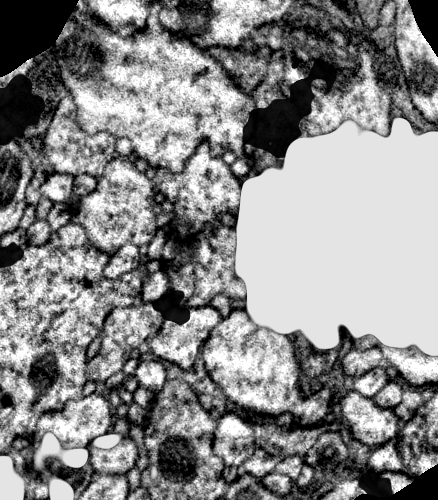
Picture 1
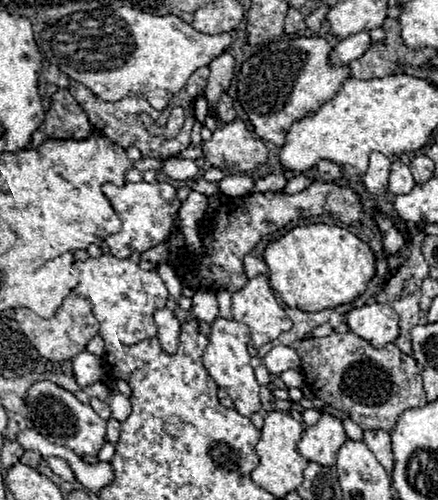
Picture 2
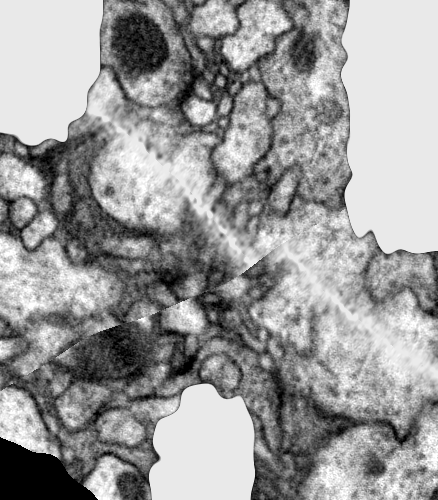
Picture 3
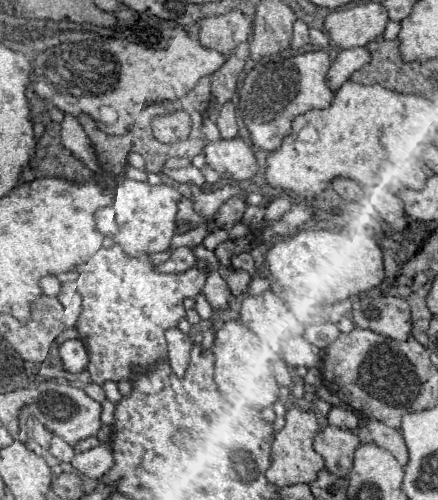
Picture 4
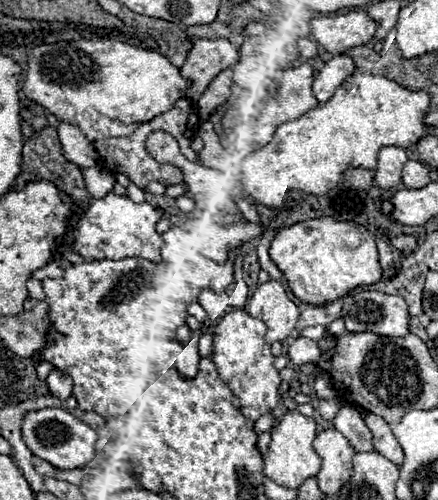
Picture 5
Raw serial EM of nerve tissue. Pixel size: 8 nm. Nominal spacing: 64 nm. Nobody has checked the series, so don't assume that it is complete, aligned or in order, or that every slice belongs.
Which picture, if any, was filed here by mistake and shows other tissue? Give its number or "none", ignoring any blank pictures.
none

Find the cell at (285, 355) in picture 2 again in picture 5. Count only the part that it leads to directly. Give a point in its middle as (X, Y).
(305, 351)

